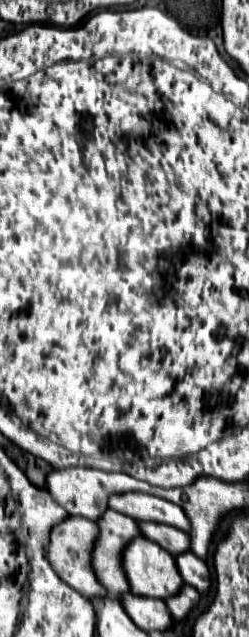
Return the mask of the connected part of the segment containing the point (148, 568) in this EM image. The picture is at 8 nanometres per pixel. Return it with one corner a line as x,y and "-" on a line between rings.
134,537
128,541
128,545
122,551
122,567
130,585
130,591
136,595
146,595
146,597
156,597
156,599
166,599
182,587
182,577
178,575
174,557
168,551
162,551
158,543
146,539
146,537

